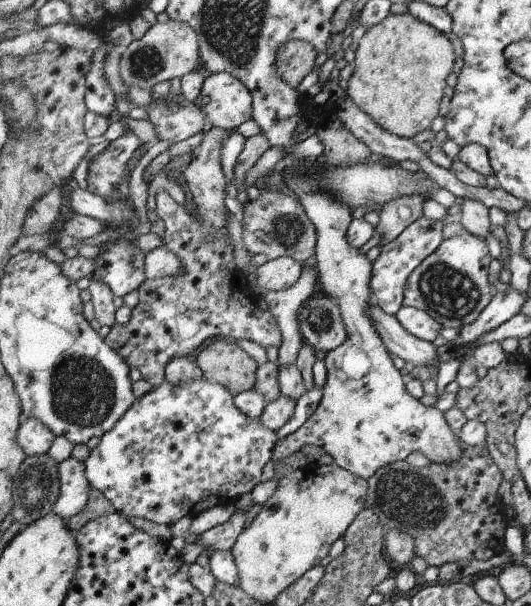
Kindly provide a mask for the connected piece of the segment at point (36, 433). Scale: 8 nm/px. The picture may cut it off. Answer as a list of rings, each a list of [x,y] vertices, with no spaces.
[[[30,418],[22,424],[20,442],[28,456],[49,454],[58,436],[43,420]]]

